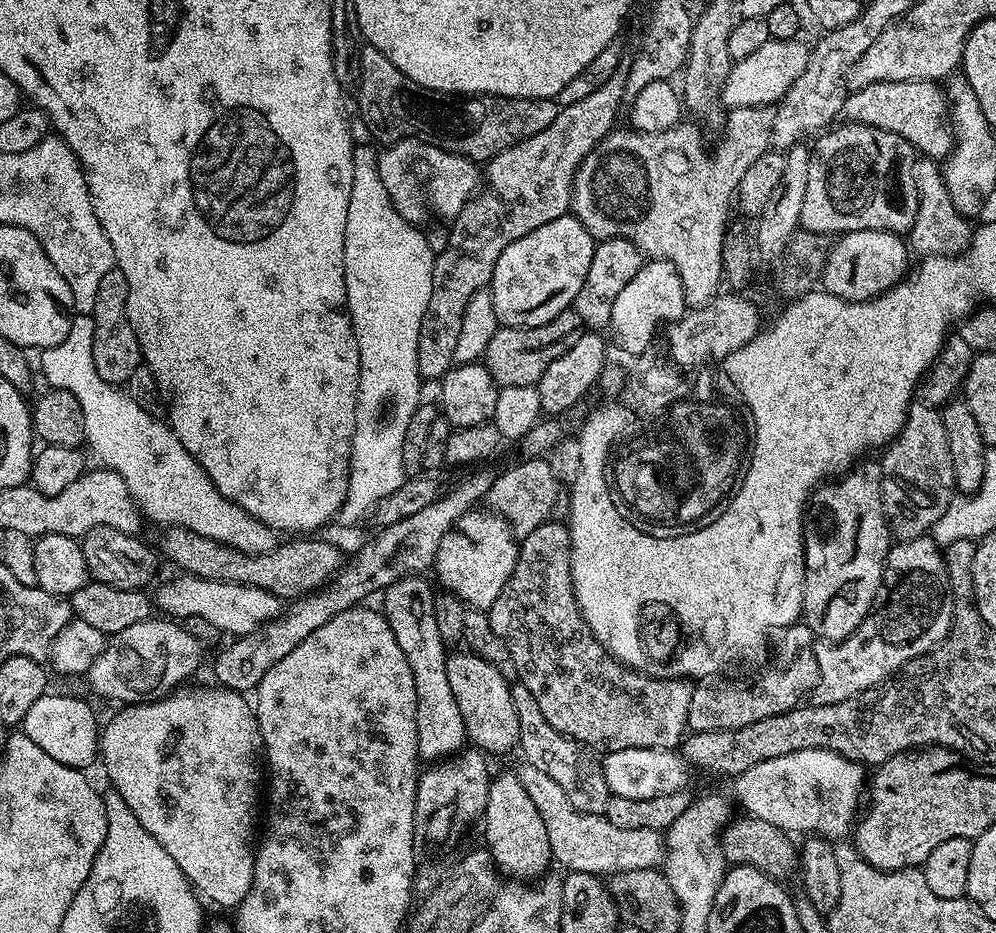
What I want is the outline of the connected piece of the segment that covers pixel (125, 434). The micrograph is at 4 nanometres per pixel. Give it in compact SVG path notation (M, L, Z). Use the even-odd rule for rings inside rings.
M89 313L73 315L66 338L58 346L39 353L38 372L48 379L49 389L61 388L74 394L82 408L87 447L92 447L103 467L117 472L126 482L141 513L159 526L185 528L251 556L276 547L277 533L224 497L163 419L138 406L127 391L98 378L98 370L94 370L93 334L93 318Z

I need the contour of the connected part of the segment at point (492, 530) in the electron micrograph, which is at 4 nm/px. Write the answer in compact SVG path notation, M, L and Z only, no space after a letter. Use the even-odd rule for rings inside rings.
M473 510L462 514L462 518L458 518L458 522L446 534L446 538L438 542L434 573L436 572L437 578L440 579L439 587L443 591L453 592L468 608L487 610L490 606L494 606L494 598L502 594L502 586L506 586L510 574L514 574L520 546L518 538L512 532L511 524L506 523L502 516L497 516L491 510L480 511Z

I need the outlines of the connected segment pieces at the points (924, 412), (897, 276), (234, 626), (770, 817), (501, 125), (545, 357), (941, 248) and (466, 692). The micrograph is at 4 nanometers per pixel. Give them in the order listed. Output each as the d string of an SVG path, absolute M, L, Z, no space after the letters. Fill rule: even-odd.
M919 402L908 405L908 417L902 430L883 449L884 457L878 460L884 469L882 478L882 498L884 499L884 514L888 517L888 527L897 541L913 540L919 536L931 533L932 528L946 514L946 506L950 506L956 492L954 478L954 462L950 462L950 442L946 442L946 426L942 426L940 409L931 408Z
M882 230L845 232L828 250L828 261L822 277L823 291L846 302L866 302L905 279L908 268L909 245L903 235Z
M176 574L154 592L154 604L165 617L184 621L189 617L203 617L215 626L220 634L229 632L229 637L245 636L258 626L276 619L282 612L280 597L249 584L231 584L225 580L207 580L187 574Z
M825 748L794 750L794 754L782 754L782 758L770 758L766 762L758 762L758 766L750 766L750 770L734 777L731 784L734 800L736 795L735 803L740 803L747 815L762 818L762 822L770 822L770 826L778 826L789 834L804 832L836 842L839 836L847 837L853 831L866 792L866 768L855 760L848 760L842 754Z
M365 43L359 49L358 55L360 57L360 75L358 83L355 85L356 104L358 115L365 120L366 126L372 131L373 137L377 141L384 140L385 145L394 144L397 140L425 140L428 144L438 146L447 152L453 152L459 156L464 156L467 160L473 162L487 162L493 156L497 156L502 150L506 150L510 146L514 146L518 142L522 142L526 138L530 138L534 134L542 134L542 130L546 130L546 126L550 126L550 122L554 122L554 118L560 113L561 105L557 104L555 99L550 100L535 100L534 98L510 98L509 96L462 96L450 92L435 92L426 86L418 86L410 78L406 78L406 74L402 74L402 70L398 70L398 66L394 66L386 58L386 54L382 54L382 50L378 50L373 44Z
M575 310L558 314L558 318L542 326L500 326L497 327L494 338L490 338L490 346L486 346L482 363L499 389L506 386L534 386L540 381L542 374L546 374L550 362L554 362L554 358L562 358L562 354L566 354L566 350L570 350L570 346L574 346L574 342L578 342L578 338L584 335L585 331L582 318L578 318Z
M927 158L917 159L914 164L914 184L919 192L918 214L914 226L908 233L911 249L920 256L946 256L963 253L971 243L973 227L969 219L957 210L946 189L941 167Z
M467 650L453 651L446 662L446 678L450 678L450 691L458 702L467 739L485 754L508 752L520 742L518 710L514 710L512 684L486 658Z

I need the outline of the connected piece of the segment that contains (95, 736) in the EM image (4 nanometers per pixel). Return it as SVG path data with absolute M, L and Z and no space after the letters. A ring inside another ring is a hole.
M46 694L42 698L38 698L38 702L34 702L34 707L26 714L22 725L22 735L30 738L30 742L34 742L34 746L39 746L41 750L46 750L46 754L50 754L50 758L54 758L54 762L62 762L71 768L79 768L88 770L92 763L97 763L98 753L100 750L100 733L102 731L101 721L96 721L96 712L84 700L79 700L76 696L52 696Z

